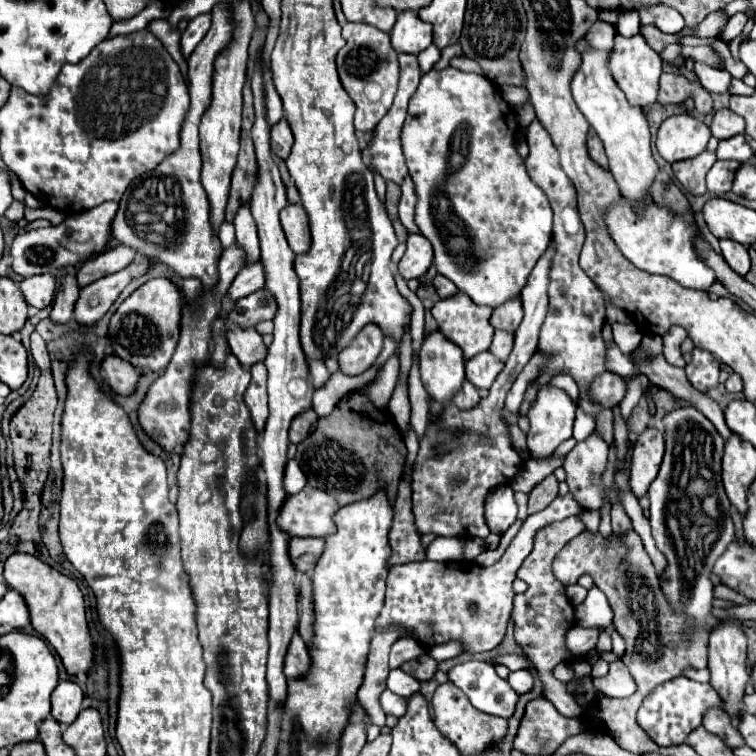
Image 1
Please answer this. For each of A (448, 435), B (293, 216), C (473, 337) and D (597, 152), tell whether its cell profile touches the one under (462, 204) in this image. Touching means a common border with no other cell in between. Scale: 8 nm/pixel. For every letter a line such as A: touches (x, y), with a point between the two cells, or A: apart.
A: touches (533, 266)
B: apart
C: touches (463, 291)
D: apart

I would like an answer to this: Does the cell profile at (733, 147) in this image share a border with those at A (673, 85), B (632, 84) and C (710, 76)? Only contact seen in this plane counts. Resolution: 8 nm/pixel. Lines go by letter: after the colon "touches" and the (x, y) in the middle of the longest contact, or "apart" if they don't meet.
A: apart
B: apart
C: apart

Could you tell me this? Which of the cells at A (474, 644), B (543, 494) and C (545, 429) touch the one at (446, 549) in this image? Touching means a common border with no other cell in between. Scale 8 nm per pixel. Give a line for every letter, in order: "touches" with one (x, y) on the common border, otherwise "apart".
A: touches (443, 561)
B: apart
C: apart

